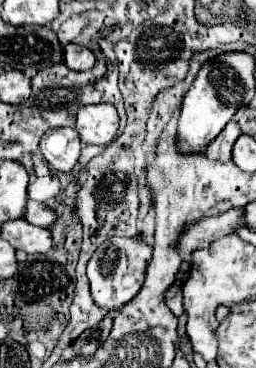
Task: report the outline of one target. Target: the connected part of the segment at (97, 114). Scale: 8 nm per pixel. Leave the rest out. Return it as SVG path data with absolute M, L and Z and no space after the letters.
M92 104L78 112L76 130L80 140L94 146L106 146L118 134L118 112L112 104Z

